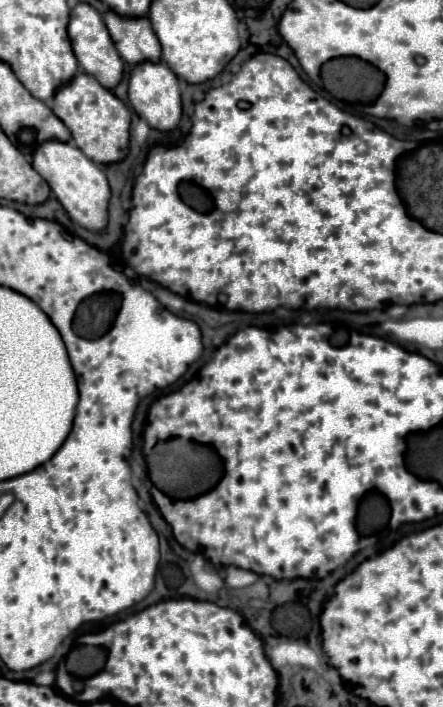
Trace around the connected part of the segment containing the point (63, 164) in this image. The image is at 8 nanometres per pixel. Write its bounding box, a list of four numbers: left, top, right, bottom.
[34,140,110,232]

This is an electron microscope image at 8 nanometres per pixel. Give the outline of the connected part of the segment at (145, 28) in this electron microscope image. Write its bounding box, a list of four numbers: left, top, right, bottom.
[104,12,160,66]

